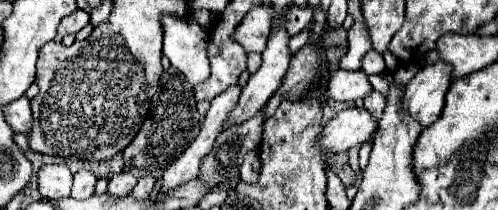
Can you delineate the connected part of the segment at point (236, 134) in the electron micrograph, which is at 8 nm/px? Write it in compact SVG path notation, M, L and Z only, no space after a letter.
M261 108L255 116L241 124L229 126L215 140L213 150L203 158L199 178L207 182L207 186L221 184L221 180L237 176L243 164L243 156L249 150L261 146L261 132L265 124L265 108Z

